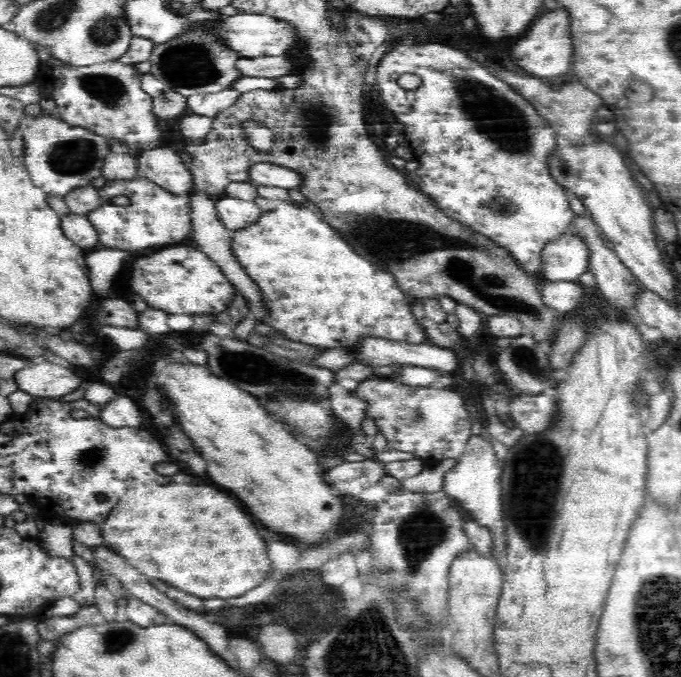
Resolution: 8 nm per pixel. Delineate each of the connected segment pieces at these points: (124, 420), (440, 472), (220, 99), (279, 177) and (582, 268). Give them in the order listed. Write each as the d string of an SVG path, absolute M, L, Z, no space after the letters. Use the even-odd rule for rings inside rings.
M120 395L107 402L100 410L100 418L106 425L114 428L141 427L141 409L135 400L127 395Z
M445 459L438 464L427 464L421 474L406 478L401 482L403 488L418 494L432 494L443 488L445 473L456 465L456 459Z
M234 89L212 92L212 94L195 94L187 97L187 108L195 114L204 115L213 119L220 112L234 106L241 93Z
M258 163L250 166L249 176L254 185L278 186L280 188L298 189L302 184L302 173L277 164Z
M570 230L546 244L541 257L543 280L576 281L581 274L589 271L589 247L584 239Z

